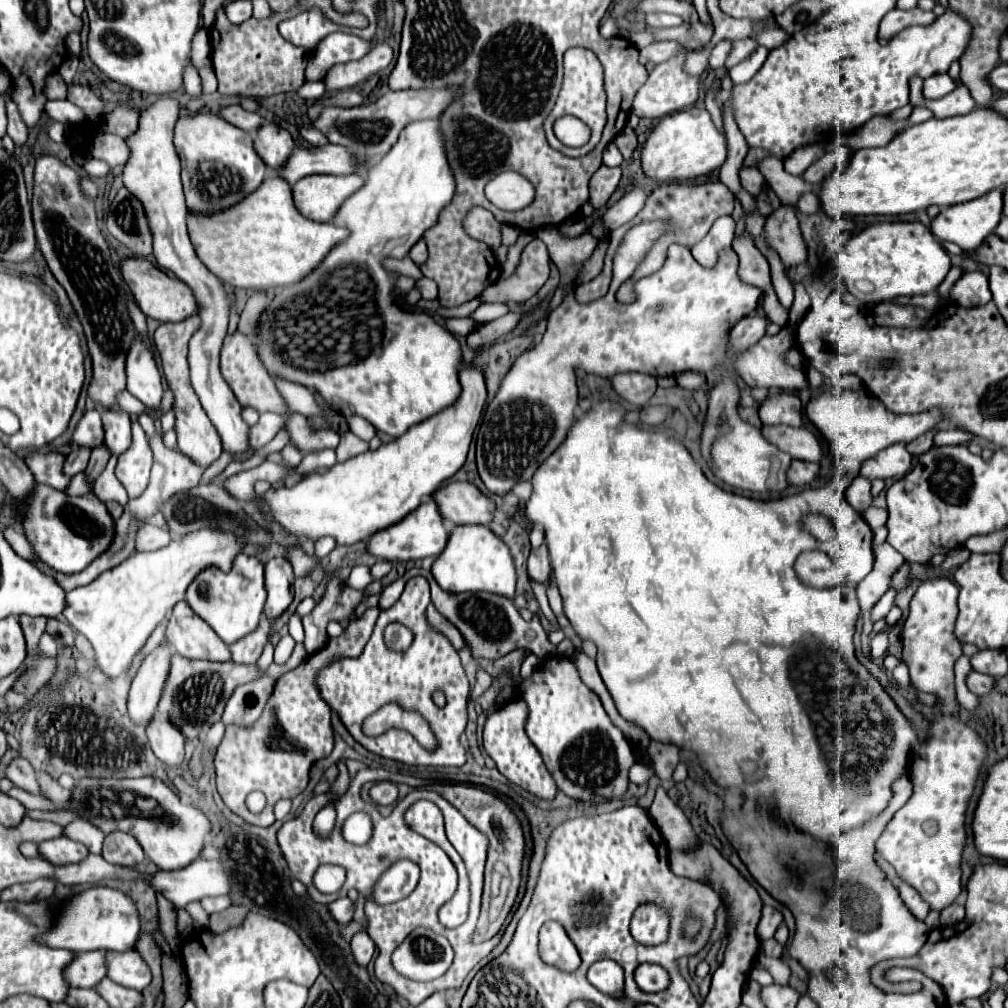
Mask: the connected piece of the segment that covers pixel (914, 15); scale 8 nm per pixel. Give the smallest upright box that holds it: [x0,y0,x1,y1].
[879,8,935,38]

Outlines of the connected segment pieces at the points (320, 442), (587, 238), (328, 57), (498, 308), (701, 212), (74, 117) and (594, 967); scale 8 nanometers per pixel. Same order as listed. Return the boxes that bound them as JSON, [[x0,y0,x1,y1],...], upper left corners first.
[[285,416,339,452],[537,226,597,284],[305,32,373,80],[469,304,507,324],[633,180,735,248],[45,100,83,126],[587,960,623,996]]

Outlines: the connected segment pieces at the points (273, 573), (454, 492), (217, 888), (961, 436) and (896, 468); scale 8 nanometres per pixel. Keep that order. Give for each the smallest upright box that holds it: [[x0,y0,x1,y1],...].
[[265,556,293,618],[433,482,497,524],[153,860,231,908],[935,430,973,446],[861,442,911,480]]

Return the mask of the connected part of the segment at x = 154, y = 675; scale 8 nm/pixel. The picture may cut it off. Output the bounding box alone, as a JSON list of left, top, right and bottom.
[127,644,171,726]

